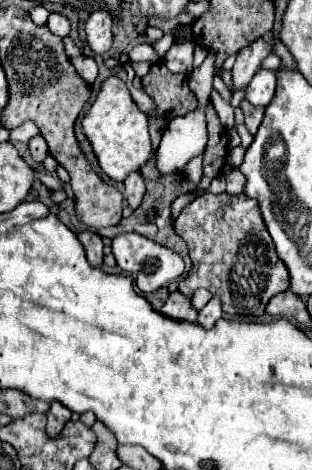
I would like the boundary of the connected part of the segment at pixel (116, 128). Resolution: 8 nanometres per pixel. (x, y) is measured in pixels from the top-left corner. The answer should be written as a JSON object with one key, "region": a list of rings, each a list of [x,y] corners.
{"region":[[[110,76],[102,84],[94,104],[90,106],[90,110],[82,120],[82,132],[88,138],[102,172],[114,182],[122,182],[124,176],[140,170],[140,166],[144,166],[148,162],[148,156],[152,154],[152,144],[148,136],[148,118],[142,110],[138,110],[128,88],[116,76]]]}

